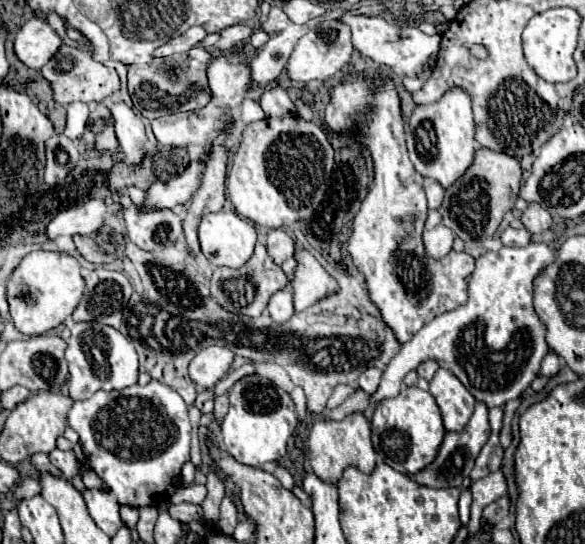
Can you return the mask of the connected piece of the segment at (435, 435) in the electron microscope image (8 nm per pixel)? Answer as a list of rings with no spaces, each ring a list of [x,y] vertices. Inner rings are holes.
[[[403,387],[397,397],[379,401],[371,419],[371,431],[373,447],[383,457],[383,463],[405,475],[413,475],[435,461],[445,437],[441,411],[433,395],[419,387]]]

